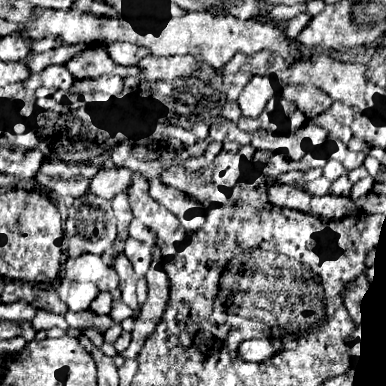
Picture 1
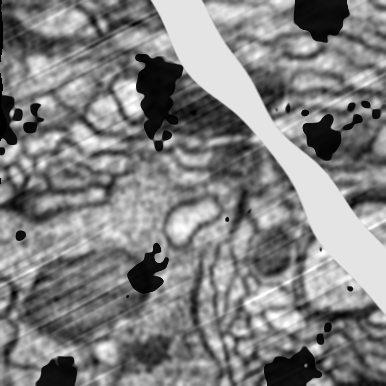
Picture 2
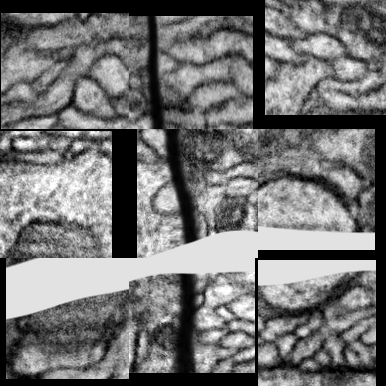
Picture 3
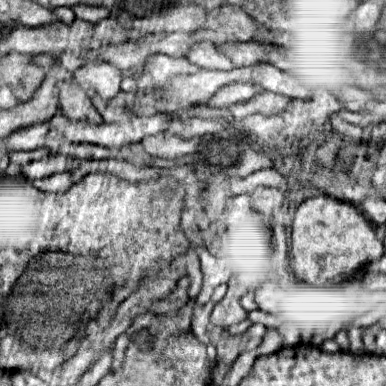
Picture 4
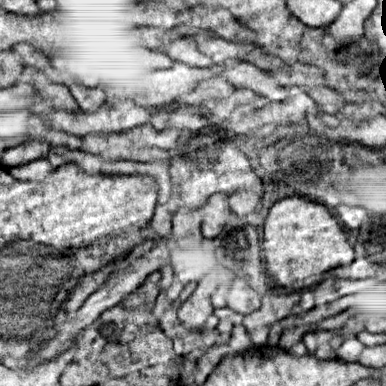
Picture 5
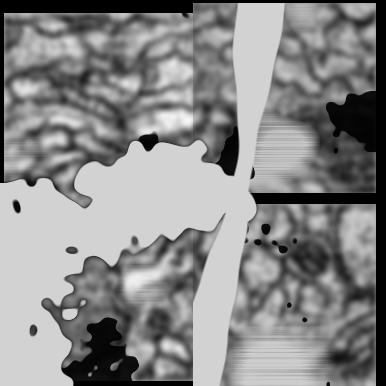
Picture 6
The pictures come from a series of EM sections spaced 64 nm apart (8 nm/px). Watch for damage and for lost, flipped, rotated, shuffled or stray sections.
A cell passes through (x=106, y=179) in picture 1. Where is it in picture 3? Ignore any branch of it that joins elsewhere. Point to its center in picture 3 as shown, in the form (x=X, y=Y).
(x=237, y=188)

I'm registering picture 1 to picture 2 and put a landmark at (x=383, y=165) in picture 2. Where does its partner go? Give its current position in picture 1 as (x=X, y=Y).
(x=22, y=153)

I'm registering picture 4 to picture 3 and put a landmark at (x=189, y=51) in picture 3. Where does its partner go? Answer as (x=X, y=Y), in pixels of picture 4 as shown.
(x=214, y=58)

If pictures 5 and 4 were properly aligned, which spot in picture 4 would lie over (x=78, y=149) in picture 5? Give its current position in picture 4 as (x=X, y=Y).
(x=102, y=158)

